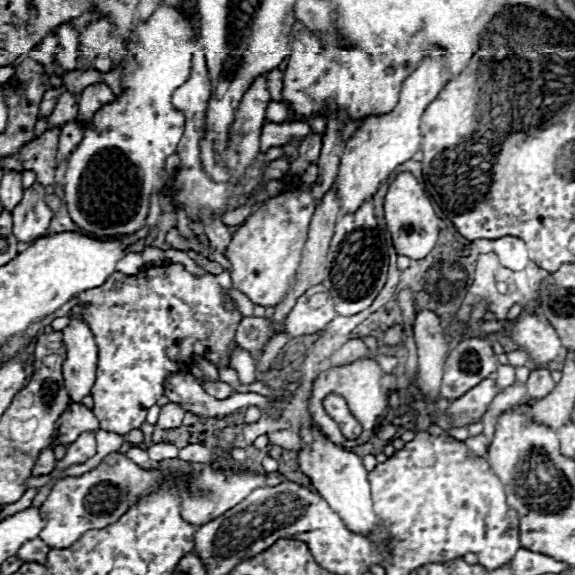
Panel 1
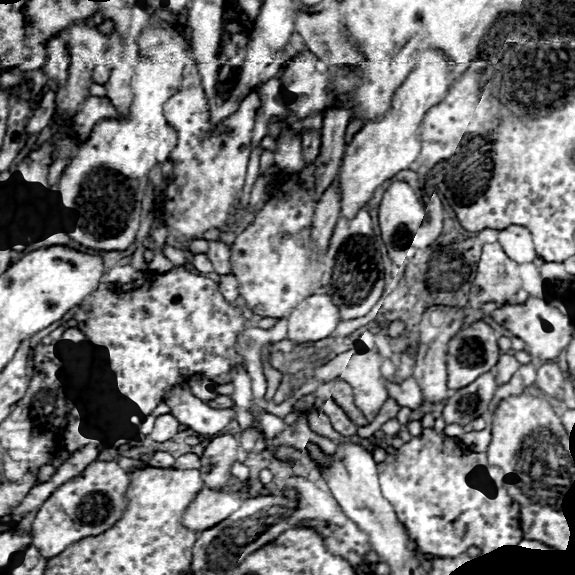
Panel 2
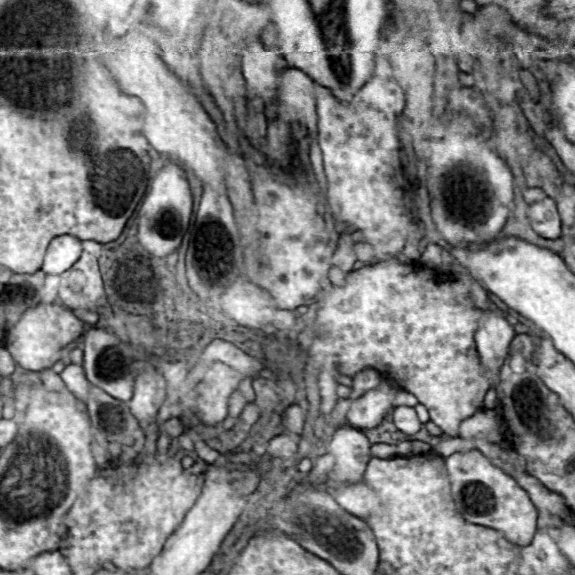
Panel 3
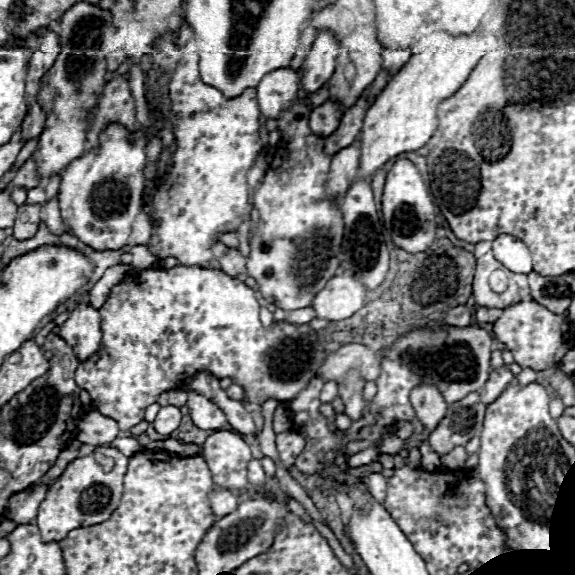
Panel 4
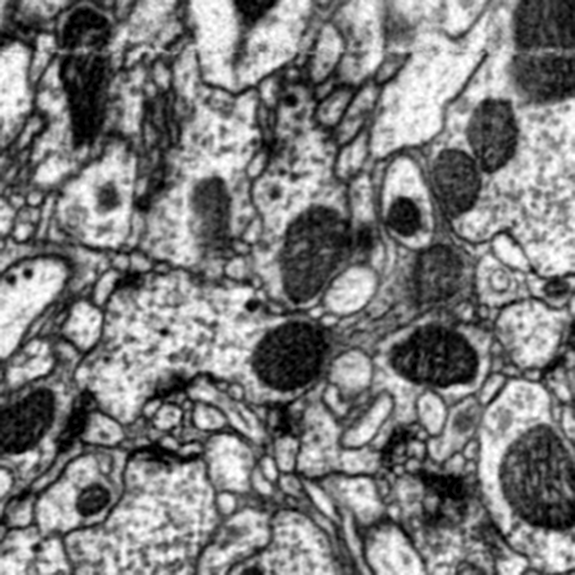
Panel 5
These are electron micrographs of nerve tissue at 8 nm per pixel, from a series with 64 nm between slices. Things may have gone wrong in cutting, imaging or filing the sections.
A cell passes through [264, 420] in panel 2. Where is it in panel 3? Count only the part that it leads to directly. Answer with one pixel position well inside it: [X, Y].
[294, 416]

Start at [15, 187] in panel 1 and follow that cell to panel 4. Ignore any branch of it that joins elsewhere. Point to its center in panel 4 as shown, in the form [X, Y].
[5, 210]

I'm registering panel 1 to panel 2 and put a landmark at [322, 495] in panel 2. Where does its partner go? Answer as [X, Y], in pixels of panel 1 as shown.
[317, 505]

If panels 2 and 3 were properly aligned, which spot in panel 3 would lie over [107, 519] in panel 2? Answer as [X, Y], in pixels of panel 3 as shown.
[462, 509]

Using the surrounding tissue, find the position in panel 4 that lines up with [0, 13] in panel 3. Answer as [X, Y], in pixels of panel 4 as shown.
[574, 13]

